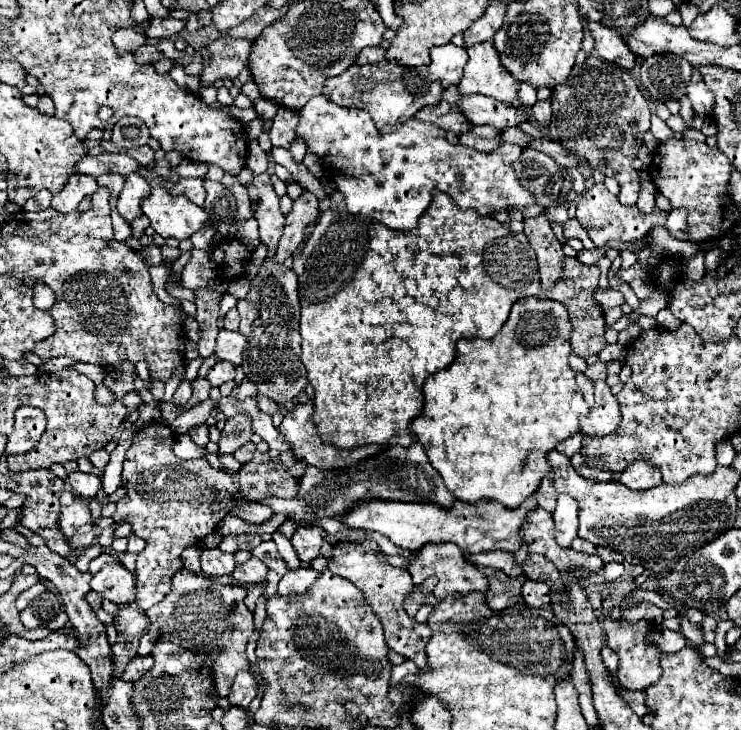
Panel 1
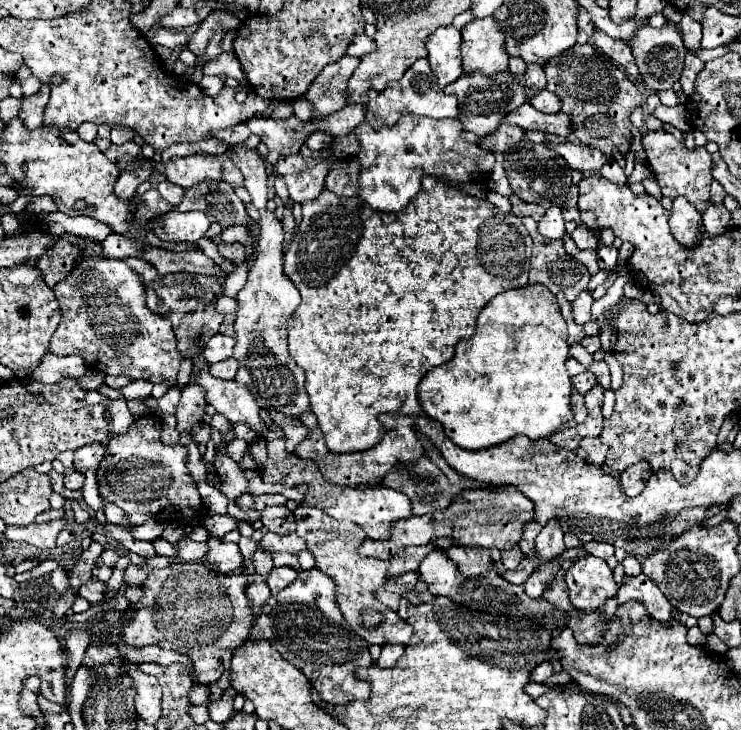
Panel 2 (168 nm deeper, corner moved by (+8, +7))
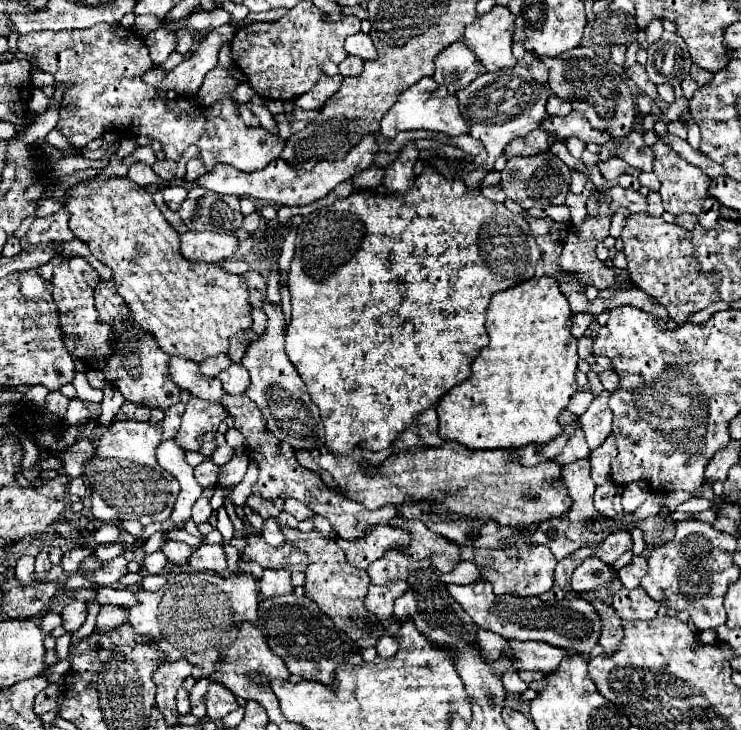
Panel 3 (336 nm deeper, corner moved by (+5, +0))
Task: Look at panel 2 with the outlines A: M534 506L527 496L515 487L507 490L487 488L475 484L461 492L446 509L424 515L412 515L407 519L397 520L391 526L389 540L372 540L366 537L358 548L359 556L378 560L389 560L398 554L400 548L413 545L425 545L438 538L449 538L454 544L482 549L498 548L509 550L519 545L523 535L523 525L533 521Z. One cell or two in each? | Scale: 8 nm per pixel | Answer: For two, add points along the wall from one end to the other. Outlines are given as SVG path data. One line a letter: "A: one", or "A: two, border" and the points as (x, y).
A: one

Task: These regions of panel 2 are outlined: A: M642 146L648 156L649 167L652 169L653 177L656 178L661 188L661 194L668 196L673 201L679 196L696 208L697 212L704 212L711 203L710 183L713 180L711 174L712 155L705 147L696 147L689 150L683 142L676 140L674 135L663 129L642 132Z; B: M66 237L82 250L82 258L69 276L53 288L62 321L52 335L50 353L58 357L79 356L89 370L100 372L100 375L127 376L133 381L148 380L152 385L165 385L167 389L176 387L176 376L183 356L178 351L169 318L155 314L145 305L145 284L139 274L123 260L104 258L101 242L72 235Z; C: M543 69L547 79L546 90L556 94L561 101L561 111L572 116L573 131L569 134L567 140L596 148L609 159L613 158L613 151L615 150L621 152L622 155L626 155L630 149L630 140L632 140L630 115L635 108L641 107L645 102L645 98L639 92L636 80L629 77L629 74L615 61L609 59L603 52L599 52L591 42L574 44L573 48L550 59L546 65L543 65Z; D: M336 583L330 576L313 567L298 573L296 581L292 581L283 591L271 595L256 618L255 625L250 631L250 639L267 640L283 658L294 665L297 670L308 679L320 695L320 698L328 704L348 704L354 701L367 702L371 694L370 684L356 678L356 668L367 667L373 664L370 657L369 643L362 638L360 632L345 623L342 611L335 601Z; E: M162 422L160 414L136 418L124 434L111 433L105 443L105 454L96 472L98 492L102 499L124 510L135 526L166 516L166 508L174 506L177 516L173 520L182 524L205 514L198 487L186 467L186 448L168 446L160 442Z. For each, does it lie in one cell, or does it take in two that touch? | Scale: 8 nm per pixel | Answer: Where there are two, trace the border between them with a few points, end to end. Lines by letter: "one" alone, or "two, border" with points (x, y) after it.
A: one
B: one
C: one
D: one
E: one

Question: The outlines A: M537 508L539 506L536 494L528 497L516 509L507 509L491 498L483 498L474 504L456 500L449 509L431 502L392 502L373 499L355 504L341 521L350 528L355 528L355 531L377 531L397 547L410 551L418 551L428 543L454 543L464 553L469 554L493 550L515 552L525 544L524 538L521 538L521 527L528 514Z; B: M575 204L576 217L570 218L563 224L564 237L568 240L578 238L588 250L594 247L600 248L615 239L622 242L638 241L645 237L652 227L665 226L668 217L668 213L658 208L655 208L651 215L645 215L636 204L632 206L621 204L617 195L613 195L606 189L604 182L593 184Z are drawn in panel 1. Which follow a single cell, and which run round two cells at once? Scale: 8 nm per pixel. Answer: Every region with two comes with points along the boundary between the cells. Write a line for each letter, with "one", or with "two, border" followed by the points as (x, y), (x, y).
A: one
B: two, border (576, 217), (575, 219), (595, 246)

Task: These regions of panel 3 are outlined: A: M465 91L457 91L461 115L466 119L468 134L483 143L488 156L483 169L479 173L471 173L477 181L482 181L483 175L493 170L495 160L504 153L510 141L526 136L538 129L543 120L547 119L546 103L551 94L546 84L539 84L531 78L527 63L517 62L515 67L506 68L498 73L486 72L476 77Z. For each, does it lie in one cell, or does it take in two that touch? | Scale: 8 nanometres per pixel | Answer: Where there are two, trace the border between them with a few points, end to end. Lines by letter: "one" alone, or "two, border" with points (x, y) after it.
A: one

